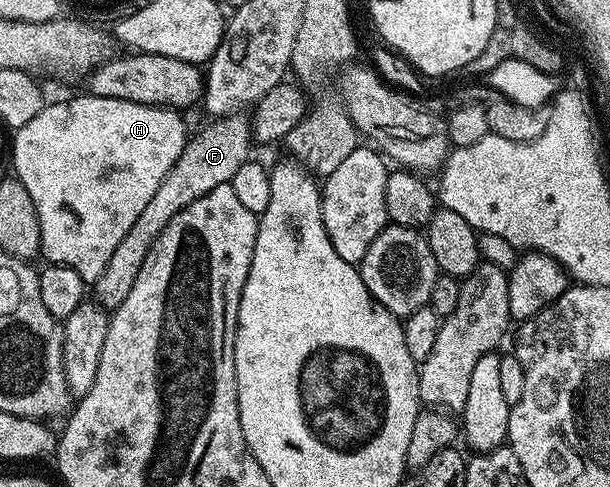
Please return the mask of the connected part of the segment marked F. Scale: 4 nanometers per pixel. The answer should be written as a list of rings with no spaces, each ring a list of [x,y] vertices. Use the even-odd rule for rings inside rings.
[[[238,112],[220,117],[211,122],[212,126],[204,125],[196,138],[195,135],[188,137],[186,148],[181,152],[181,156],[177,156],[177,164],[169,168],[165,180],[161,180],[161,188],[157,188],[153,200],[149,200],[149,205],[141,211],[141,216],[137,216],[125,240],[117,244],[113,256],[109,256],[109,264],[105,264],[105,272],[101,272],[99,279],[93,283],[94,301],[104,310],[113,312],[119,307],[121,300],[129,296],[133,280],[137,280],[137,272],[141,272],[141,264],[145,264],[149,248],[153,248],[157,236],[165,232],[165,224],[169,224],[169,220],[173,220],[177,212],[189,208],[193,200],[201,200],[205,192],[213,192],[213,188],[228,185],[233,172],[237,172],[237,168],[241,168],[241,164],[245,164],[252,157],[251,123],[246,117],[242,118],[243,116]]]

